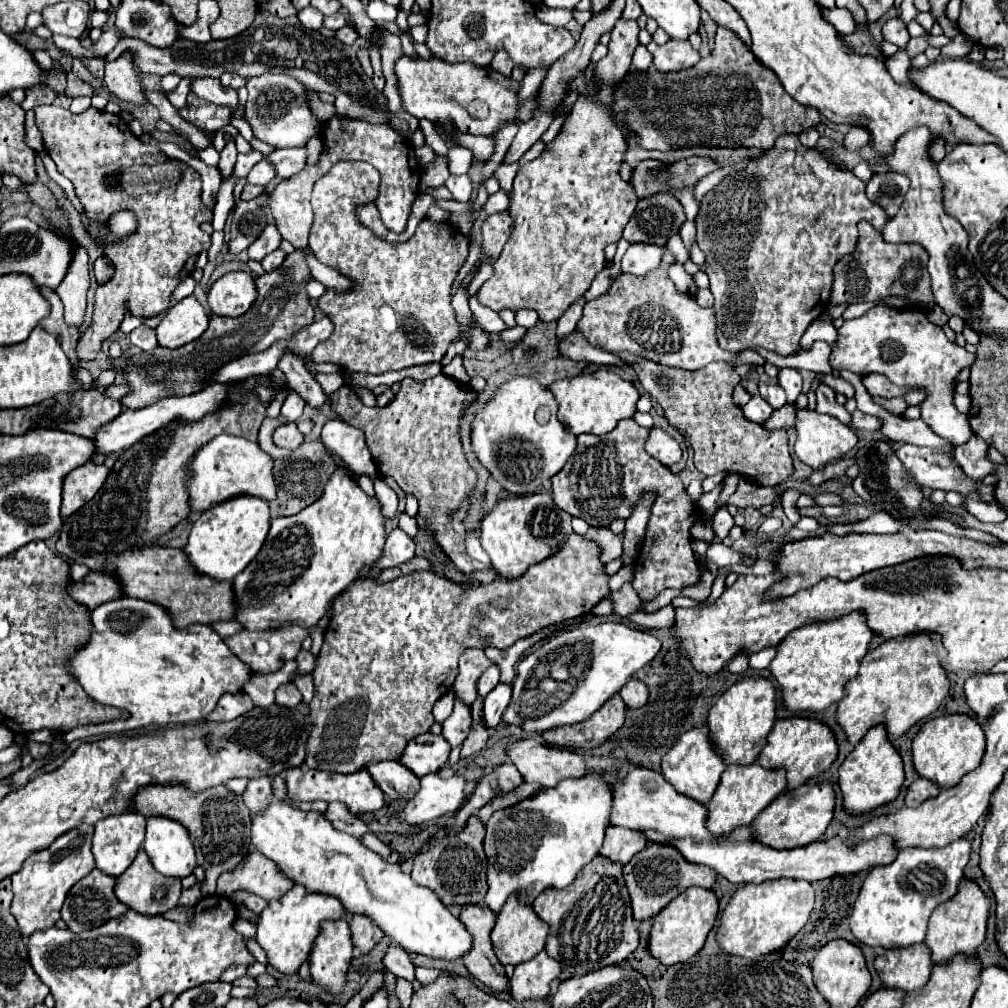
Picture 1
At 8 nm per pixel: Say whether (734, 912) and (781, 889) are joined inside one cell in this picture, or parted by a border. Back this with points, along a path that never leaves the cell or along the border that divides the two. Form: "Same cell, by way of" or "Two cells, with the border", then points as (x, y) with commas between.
Same cell, by way of (743, 899), (760, 902)

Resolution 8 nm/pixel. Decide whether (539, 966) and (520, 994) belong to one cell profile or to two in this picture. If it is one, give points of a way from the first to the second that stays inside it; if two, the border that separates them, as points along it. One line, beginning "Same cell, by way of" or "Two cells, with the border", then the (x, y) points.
Same cell, by way of (520, 985)

